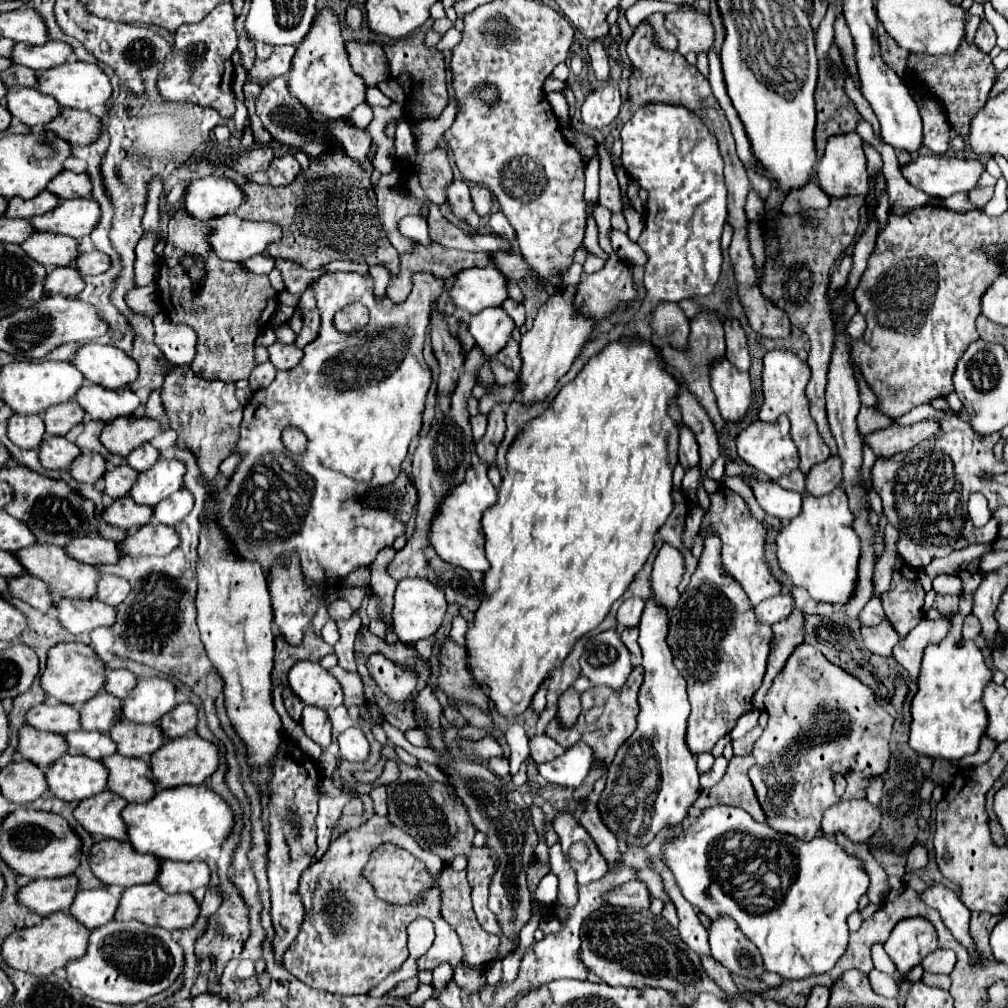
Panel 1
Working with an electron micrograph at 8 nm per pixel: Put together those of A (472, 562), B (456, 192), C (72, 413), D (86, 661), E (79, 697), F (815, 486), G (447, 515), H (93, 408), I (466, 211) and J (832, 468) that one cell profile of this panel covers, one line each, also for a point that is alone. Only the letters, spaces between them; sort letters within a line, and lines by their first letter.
A G
B I
C
D E
F J
H

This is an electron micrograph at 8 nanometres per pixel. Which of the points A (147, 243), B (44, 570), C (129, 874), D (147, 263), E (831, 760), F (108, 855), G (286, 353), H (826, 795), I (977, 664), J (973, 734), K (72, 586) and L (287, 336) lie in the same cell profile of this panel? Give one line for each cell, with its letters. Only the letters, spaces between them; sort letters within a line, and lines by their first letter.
A D
B K
C F
E H
G
I J
L

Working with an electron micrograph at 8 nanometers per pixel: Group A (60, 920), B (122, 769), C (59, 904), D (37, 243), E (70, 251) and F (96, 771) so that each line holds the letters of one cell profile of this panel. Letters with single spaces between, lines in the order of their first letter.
A
B
C
D E
F

